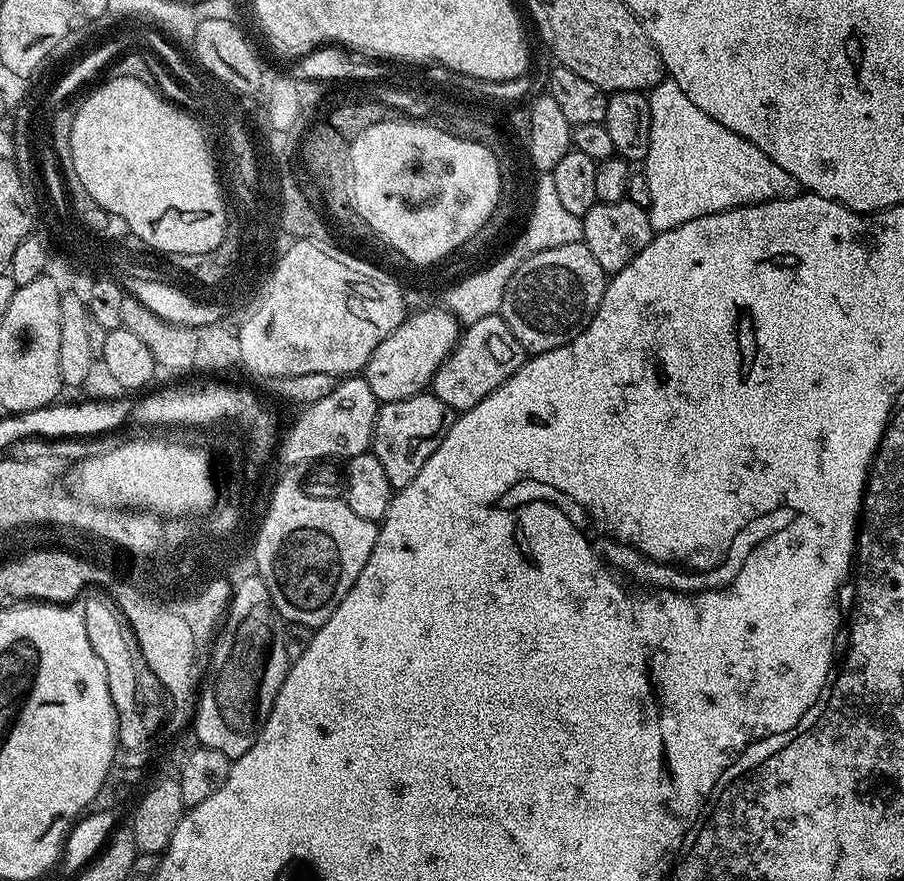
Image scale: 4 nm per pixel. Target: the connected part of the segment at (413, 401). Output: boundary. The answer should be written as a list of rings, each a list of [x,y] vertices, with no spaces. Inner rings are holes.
[[[428,390],[405,400],[379,405],[370,450],[376,455],[378,462],[382,462],[382,470],[386,470],[386,478],[392,483],[393,489],[405,488],[418,474],[418,470],[422,470],[426,458],[430,458],[430,454],[438,450],[453,419],[454,410]]]

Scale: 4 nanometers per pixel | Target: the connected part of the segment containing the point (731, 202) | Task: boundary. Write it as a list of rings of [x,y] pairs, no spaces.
[[[665,78],[650,89],[647,97],[650,106],[650,142],[648,153],[642,161],[642,174],[646,178],[646,186],[650,186],[647,210],[653,233],[674,230],[694,218],[725,212],[731,208],[742,208],[746,204],[785,200],[801,191],[794,174],[786,174],[786,170],[762,154],[754,142],[734,134],[734,130],[726,130],[726,126],[710,118],[706,110],[698,110],[698,106],[694,106],[694,102],[682,94],[682,86],[678,86],[678,82]]]

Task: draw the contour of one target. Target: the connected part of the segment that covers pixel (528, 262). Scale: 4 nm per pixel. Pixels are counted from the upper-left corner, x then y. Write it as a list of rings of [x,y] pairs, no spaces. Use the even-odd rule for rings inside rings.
[[[584,243],[535,252],[514,270],[499,315],[522,342],[525,353],[549,352],[570,341],[592,321],[602,302],[606,274]]]

